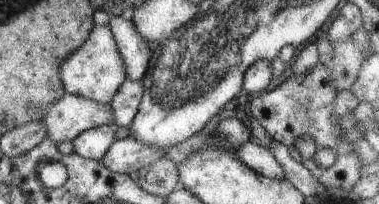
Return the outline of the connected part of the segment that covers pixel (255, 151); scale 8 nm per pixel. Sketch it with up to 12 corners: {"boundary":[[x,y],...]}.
{"boundary":[[249,140],[235,148],[251,170],[273,180],[283,179],[279,161],[267,146]]}

